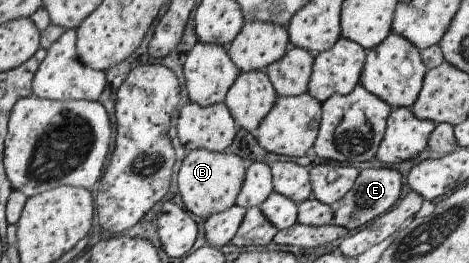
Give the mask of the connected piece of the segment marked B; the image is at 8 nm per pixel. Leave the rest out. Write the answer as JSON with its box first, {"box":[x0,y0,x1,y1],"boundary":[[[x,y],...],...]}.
{"box":[178,149,248,218],"boundary":[[[204,149],[191,150],[179,169],[178,188],[185,209],[197,217],[209,218],[237,205],[236,197],[244,182],[248,163],[239,155],[225,152],[210,152]]]}

